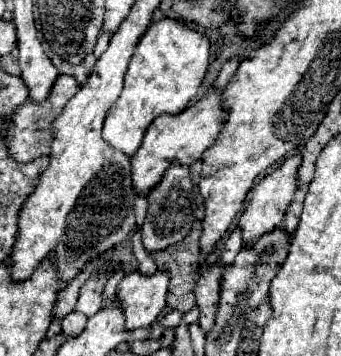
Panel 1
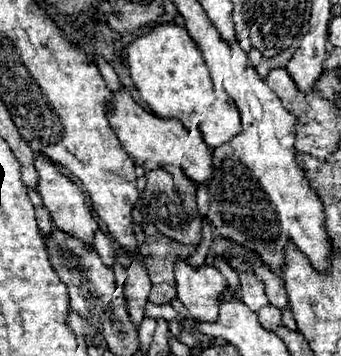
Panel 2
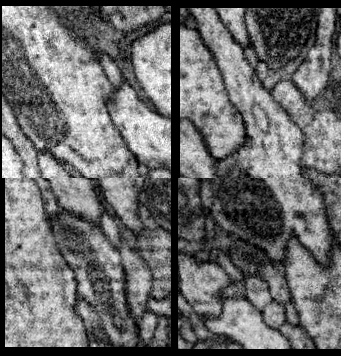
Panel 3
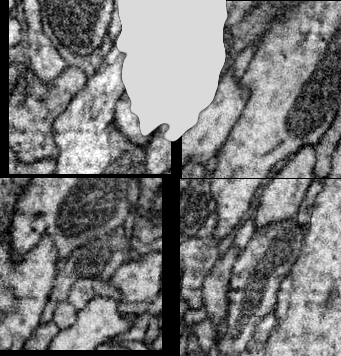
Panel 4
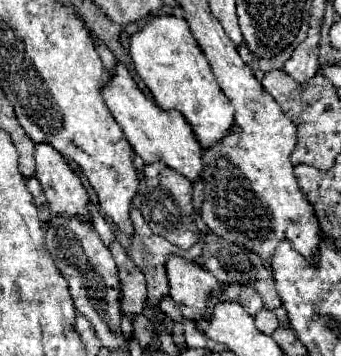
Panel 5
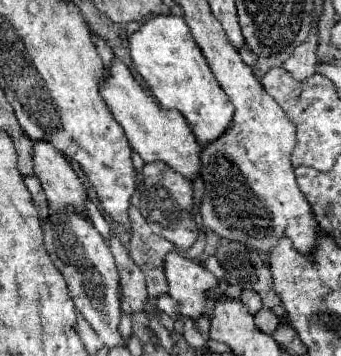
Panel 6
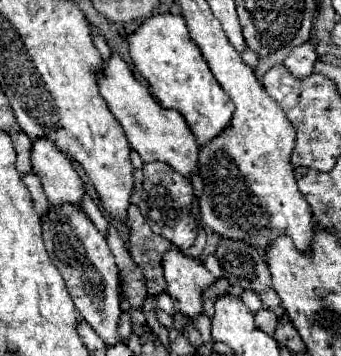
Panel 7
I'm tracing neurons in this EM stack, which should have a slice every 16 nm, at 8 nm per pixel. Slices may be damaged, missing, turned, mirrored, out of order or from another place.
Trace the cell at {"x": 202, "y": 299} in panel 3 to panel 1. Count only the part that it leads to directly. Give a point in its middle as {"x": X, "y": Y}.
{"x": 141, "y": 298}

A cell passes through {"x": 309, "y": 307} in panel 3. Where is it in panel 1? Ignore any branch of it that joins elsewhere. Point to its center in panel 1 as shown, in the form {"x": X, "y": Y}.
{"x": 10, "y": 318}

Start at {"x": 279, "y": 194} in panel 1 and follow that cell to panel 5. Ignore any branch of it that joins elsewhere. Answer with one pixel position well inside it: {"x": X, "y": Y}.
{"x": 65, "y": 191}

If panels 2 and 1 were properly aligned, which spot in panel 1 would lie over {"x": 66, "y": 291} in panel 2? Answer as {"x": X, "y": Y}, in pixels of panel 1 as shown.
{"x": 271, "y": 285}

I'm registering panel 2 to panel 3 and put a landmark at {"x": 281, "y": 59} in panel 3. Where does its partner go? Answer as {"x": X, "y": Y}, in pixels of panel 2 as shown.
{"x": 275, "y": 45}

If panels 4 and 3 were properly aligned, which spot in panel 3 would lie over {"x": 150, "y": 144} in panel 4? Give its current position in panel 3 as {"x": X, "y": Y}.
{"x": 208, "y": 156}

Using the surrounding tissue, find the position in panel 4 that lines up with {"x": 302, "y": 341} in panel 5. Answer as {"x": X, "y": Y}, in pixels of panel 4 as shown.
{"x": 29, "y": 334}

